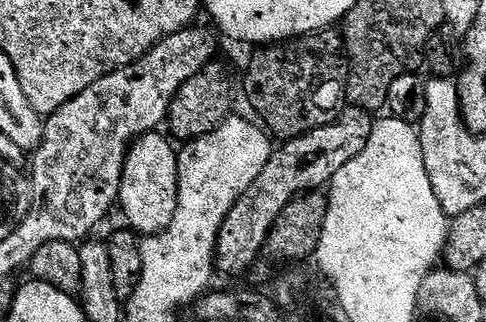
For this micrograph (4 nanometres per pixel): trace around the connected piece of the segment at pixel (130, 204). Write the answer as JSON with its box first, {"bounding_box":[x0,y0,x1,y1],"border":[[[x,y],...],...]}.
{"bounding_box":[118,134,178,237],"border":[[[162,134],[140,136],[130,145],[118,191],[118,204],[126,215],[125,223],[143,237],[156,236],[170,225],[178,201],[178,152],[165,135],[158,135]]]}

